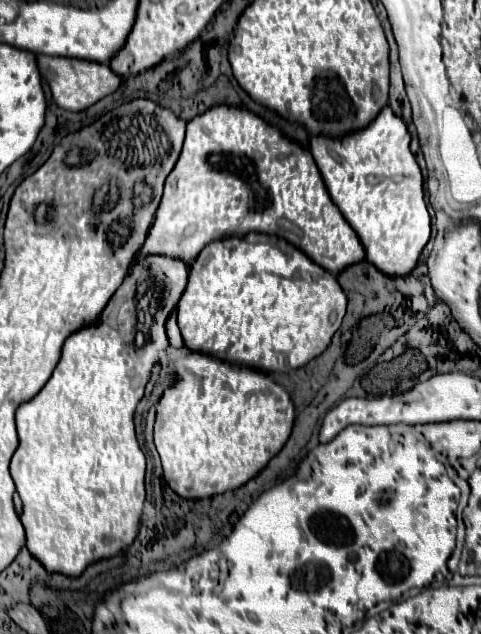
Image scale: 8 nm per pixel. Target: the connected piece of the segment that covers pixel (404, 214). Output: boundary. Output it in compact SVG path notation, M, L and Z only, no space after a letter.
M386 104L386 108L382 108L374 122L370 122L366 128L350 132L342 138L310 136L308 148L322 172L332 202L340 208L344 218L362 240L366 248L366 260L388 276L408 274L416 266L420 252L430 238L430 214L424 202L424 178L414 154L410 152L410 132L404 120Z

